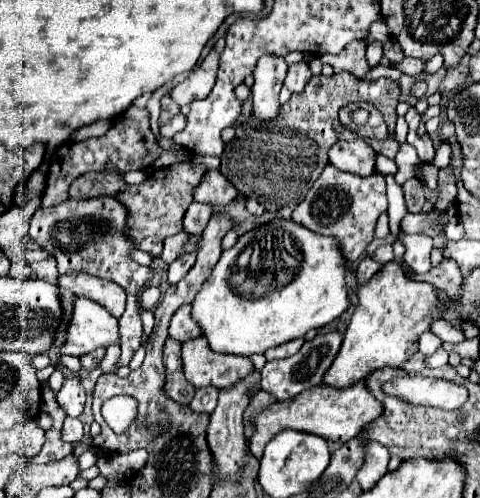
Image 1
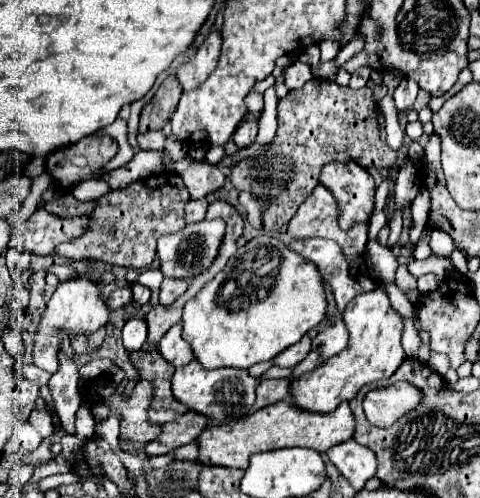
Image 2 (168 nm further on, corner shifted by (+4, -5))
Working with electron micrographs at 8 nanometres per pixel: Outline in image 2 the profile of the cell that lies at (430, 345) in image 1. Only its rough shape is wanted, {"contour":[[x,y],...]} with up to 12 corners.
{"contour":[[412,320],[404,322],[402,346],[412,358],[418,356],[420,336]]}

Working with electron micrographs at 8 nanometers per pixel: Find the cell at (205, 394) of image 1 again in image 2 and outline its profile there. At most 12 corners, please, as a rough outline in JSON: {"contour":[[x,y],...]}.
{"contour":[[186,412],[160,428],[146,452],[166,454],[192,442],[208,418]]}

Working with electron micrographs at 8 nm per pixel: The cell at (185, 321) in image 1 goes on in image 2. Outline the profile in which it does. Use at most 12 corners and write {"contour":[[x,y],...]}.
{"contour":[[174,324],[158,344],[174,366],[188,364],[194,354]]}

